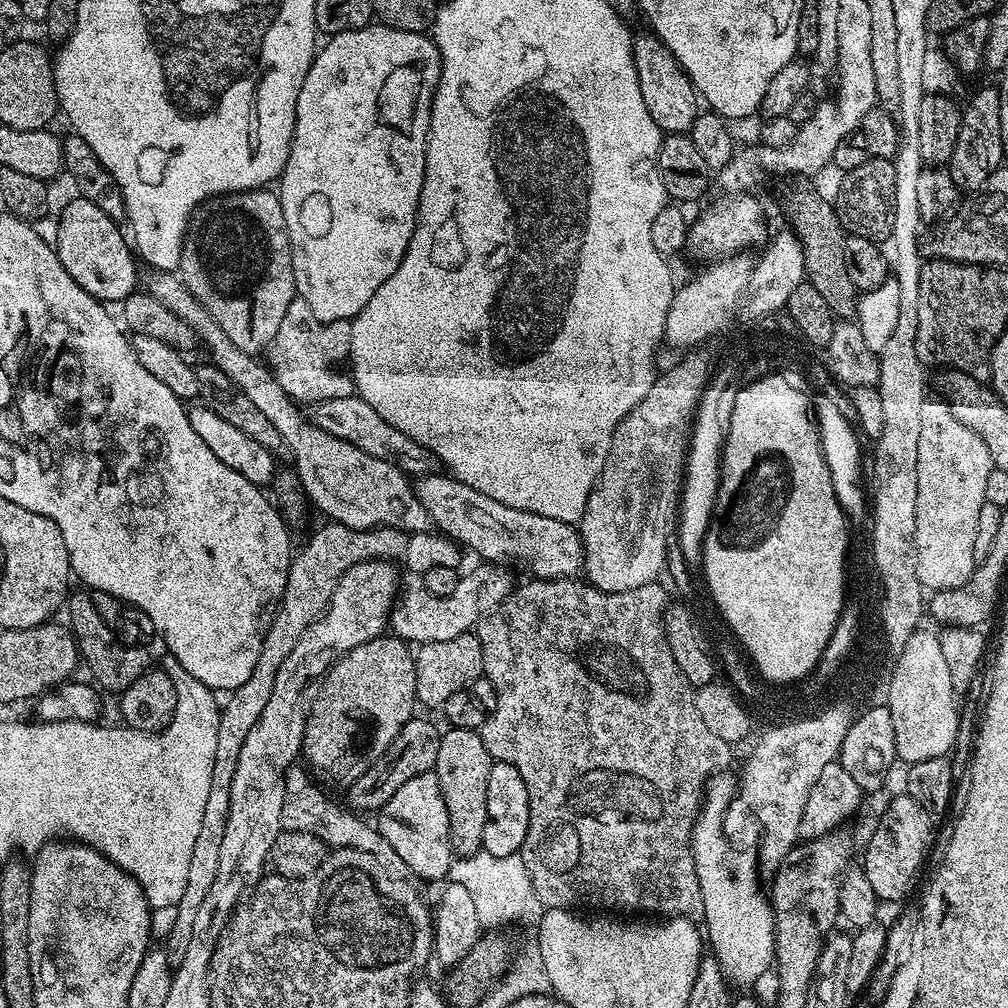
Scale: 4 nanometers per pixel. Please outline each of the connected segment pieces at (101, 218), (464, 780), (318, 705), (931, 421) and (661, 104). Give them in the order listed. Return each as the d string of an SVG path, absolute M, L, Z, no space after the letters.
M77 195L60 212L60 221L56 224L54 247L66 274L101 302L116 300L122 302L131 292L137 291L136 264L133 245L129 237L120 233L121 225L112 220L103 210L98 210L94 202Z
M449 727L440 737L438 762L434 769L442 798L446 802L446 818L450 822L450 842L457 857L473 856L483 849L482 830L486 830L486 782L494 763L479 731Z
M385 634L374 638L370 642L362 642L362 646L354 646L354 650L350 650L346 655L340 656L337 660L332 661L332 669L319 681L318 687L320 687L320 689L317 690L316 697L314 697L313 700L311 697L310 703L306 708L302 756L303 759L308 759L308 762L306 762L307 767L310 769L311 775L315 777L321 785L327 786L326 784L333 784L334 787L340 788L340 790L346 790L354 781L358 778L362 778L362 774L367 770L369 765L367 759L363 760L363 758L356 753L356 735L360 732L360 723L372 723L373 726L376 727L377 749L382 750L386 746L390 746L390 742L398 734L398 730L402 730L402 726L406 726L406 722L413 719L415 712L412 711L418 708L418 701L416 699L416 658L413 649L395 634Z
M935 399L922 402L916 515L918 578L921 586L933 593L962 587L977 568L974 534L978 534L978 510L986 498L986 477L994 466L986 442L954 418L943 399Z
M644 30L632 41L632 61L638 74L638 86L642 90L642 102L646 102L646 110L650 110L650 118L654 118L661 133L687 133L698 115L698 93L674 54L670 54L668 47L651 31Z

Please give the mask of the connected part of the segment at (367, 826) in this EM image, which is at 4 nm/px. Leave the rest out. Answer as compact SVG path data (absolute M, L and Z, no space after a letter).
M295 764L288 768L284 776L281 829L285 832L312 834L331 849L354 848L374 854L387 868L400 864L398 854L390 846L386 838L382 837L379 829L364 820L361 815L338 807L326 798L324 791L301 765Z

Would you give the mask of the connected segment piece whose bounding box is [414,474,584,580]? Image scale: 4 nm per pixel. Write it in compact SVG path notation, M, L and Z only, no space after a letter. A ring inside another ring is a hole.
M450 474L436 475L419 477L414 487L418 502L422 502L422 510L426 510L433 525L449 540L465 549L473 548L484 562L500 562L503 556L508 560L517 560L532 571L533 577L542 580L557 580L563 576L576 578L581 575L584 547L580 533L573 525L558 518L546 518L542 514L502 506L502 502L494 502L494 498L478 494L474 486L466 486Z

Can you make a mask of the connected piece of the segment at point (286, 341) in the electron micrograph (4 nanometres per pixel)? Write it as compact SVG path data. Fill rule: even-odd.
M292 300L286 318L282 318L282 326L278 326L278 334L274 334L266 349L266 363L282 390L293 400L308 406L353 395L356 383L352 380L348 358L351 329L350 320L322 322L314 318L314 310L310 310L304 300Z

